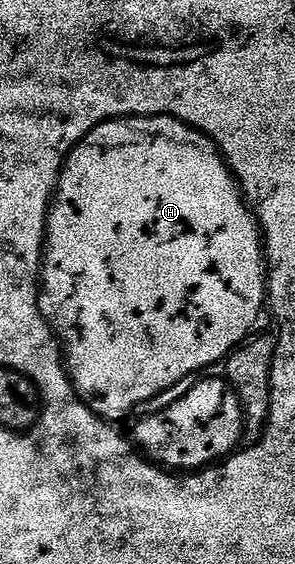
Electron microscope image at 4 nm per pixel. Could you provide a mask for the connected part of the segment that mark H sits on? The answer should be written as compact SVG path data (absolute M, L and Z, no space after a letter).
M131 122L99 123L68 154L56 180L54 202L46 224L46 250L42 256L42 299L50 312L51 326L62 344L68 378L77 396L87 403L92 412L109 421L116 421L119 415L134 410L139 403L154 398L159 391L182 382L187 375L218 362L220 358L221 362L237 344L248 338L248 319L254 318L256 310L266 303L266 252L262 246L262 232L232 172L228 170L228 164L215 150L203 151L192 143L179 143L164 135L151 135L128 123Z

